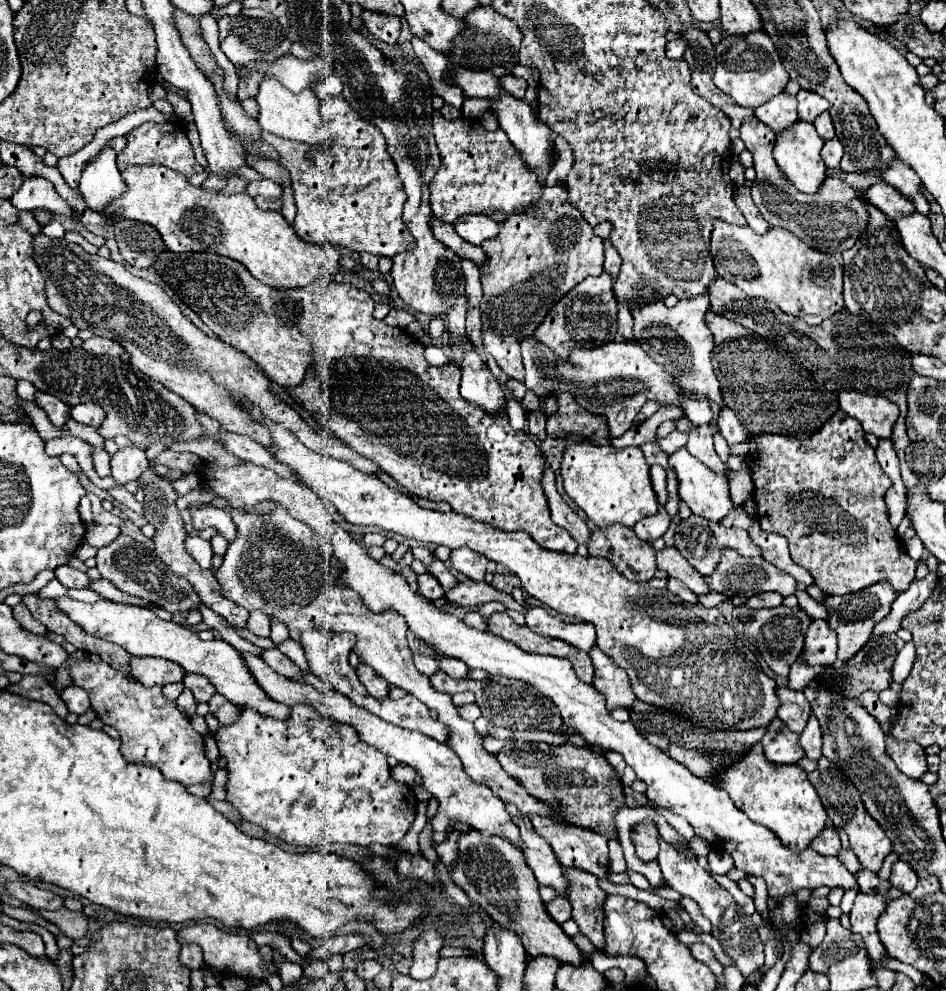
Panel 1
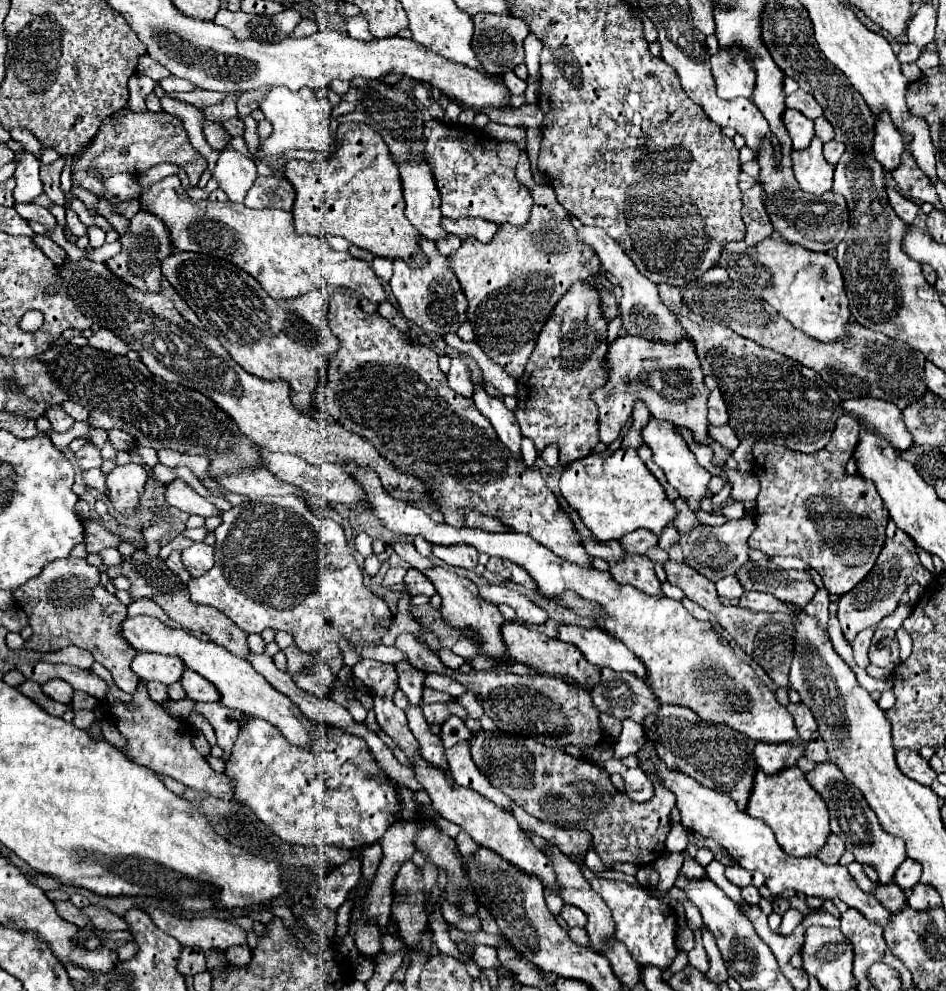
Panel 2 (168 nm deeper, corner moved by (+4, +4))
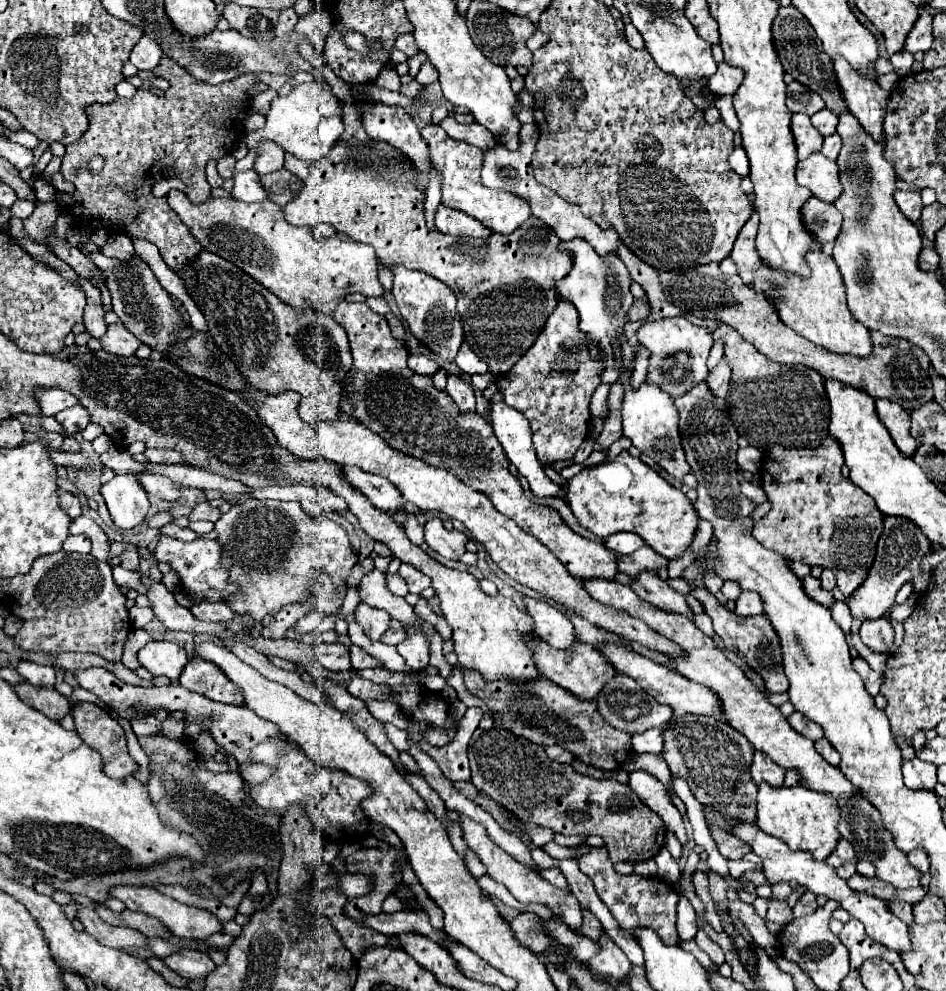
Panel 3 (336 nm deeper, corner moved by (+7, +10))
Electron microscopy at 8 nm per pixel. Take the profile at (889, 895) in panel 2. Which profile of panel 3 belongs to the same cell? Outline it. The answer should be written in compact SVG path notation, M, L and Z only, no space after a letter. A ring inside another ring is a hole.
M888 902L888 908L892 910L892 914L896 914L908 926L914 922L914 918L912 918L912 906L910 904L906 904L906 902Z

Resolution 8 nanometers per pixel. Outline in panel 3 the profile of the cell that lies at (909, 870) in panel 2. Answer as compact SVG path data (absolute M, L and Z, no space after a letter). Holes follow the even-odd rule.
M916 848L912 852L908 852L908 862L918 868L922 874L926 874L930 870L930 862L928 862L928 854L924 854L924 850Z

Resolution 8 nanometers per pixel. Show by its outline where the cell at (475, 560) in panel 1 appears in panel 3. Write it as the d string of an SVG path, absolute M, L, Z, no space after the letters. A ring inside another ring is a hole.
M436 516L426 522L424 542L426 542L432 550L436 550L438 554L442 554L442 556L446 556L446 558L458 560L458 558L466 552L466 548L464 548L466 540L468 540L466 534L446 530L444 524L442 524L442 520L436 518Z

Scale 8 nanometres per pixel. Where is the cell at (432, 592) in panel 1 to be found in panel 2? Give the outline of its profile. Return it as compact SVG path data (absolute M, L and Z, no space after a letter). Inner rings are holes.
M409 568L407 576L405 576L405 584L407 584L407 592L409 594L425 594L425 596L433 596L435 594L435 586L419 570Z

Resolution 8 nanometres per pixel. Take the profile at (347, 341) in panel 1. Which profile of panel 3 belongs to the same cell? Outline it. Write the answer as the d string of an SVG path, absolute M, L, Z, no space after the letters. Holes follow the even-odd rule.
M340 302L334 314L334 320L346 330L348 338L350 338L350 348L352 348L352 356L354 356L354 368L346 378L346 390L342 394L342 412L356 418L358 422L370 426L378 436L384 438L384 442L404 454L412 454L414 458L420 458L432 466L450 470L454 476L458 476L462 482L466 482L470 488L484 492L492 504L496 506L498 512L502 512L504 516L512 518L514 522L518 522L518 526L536 536L544 546L550 548L552 554L556 554L556 558L568 568L568 572L578 578L578 580L592 580L592 578L600 578L600 580L614 580L618 574L618 558L616 554L612 554L610 550L604 548L602 542L596 540L588 540L582 538L580 534L572 532L564 520L560 518L560 514L552 508L534 504L526 498L520 480L516 476L510 474L508 470L508 458L500 446L500 442L496 440L492 426L488 422L484 422L484 418L478 412L468 412L462 414L456 404L452 402L452 398L446 392L438 392L432 384L432 378L428 376L420 376L414 374L412 370L408 370L406 360L408 360L408 350L406 346L396 340L384 320L384 316L372 312L368 308L366 302L360 304L350 304L350 302Z

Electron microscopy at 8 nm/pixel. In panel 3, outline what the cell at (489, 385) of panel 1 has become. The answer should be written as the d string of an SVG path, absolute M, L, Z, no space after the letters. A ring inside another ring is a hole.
M496 402L496 404L490 404L488 406L488 412L492 416L492 428L494 428L494 434L496 438L500 440L508 460L518 468L518 474L524 476L530 484L530 490L536 498L564 498L564 488L554 484L546 472L544 472L544 464L536 458L536 452L534 452L534 444L532 444L532 432L530 432L530 426L528 426L528 420L524 418L524 414L520 414L518 410L506 406L504 402Z

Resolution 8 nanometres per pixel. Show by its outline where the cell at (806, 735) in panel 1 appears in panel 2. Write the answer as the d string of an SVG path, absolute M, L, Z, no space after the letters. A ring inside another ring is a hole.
M815 734L809 742L807 742L807 750L805 750L805 758L811 762L827 762L827 750L825 750L825 742L821 740L819 734Z

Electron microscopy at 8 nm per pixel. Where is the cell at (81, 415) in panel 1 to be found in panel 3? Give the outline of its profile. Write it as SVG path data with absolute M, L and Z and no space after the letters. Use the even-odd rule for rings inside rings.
M36 388L34 396L36 396L36 402L44 416L56 416L64 408L78 404L76 396L72 396L66 390L60 390L60 388Z

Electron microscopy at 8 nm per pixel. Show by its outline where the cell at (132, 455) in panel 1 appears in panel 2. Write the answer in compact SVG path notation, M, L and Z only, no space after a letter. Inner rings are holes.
M137 462L115 466L115 470L107 476L107 488L113 506L123 514L131 514L137 508L137 500L147 478L147 470Z

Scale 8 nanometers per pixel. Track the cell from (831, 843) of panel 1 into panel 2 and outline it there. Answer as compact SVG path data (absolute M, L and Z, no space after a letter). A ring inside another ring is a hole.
M829 834L827 836L827 844L823 846L823 850L819 850L817 858L823 860L825 864L837 864L841 854L843 854L843 850L845 850L843 840L839 836L835 836L835 834Z

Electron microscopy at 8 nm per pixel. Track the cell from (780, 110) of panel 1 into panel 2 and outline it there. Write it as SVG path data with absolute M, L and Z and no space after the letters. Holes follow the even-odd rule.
M793 108L783 112L783 126L787 128L791 140L793 140L793 148L795 150L803 150L809 146L811 138L813 138L813 120L807 120L801 112L795 112Z

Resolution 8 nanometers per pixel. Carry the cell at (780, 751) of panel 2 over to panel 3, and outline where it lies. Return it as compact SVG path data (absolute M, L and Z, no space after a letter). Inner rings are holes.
M754 752L750 774L752 774L754 782L768 782L770 786L782 786L786 772L784 772L784 768L776 766L766 754Z

